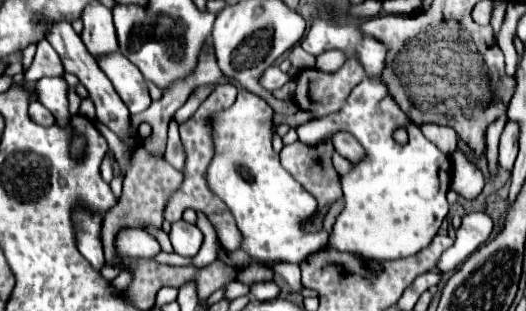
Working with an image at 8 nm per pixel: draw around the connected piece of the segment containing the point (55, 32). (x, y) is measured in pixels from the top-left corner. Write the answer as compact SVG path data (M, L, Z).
M54 23L54 27L50 27L50 35L46 37L50 41L50 45L56 49L56 53L60 55L60 61L64 65L64 71L66 73L72 73L80 79L80 83L88 89L90 93L90 99L96 107L96 119L102 121L106 127L110 127L118 137L120 141L124 141L126 145L130 145L130 157L128 157L128 165L132 161L132 155L136 149L142 147L142 139L138 135L136 129L132 129L132 121L130 121L130 111L128 107L122 103L122 99L118 97L118 93L114 91L110 79L104 75L104 71L98 67L98 63L94 61L94 57L86 51L80 35L76 35L76 31L72 29L70 23Z

